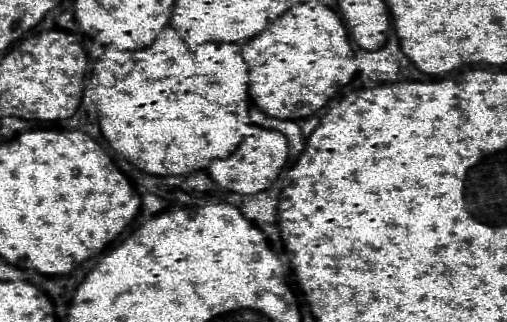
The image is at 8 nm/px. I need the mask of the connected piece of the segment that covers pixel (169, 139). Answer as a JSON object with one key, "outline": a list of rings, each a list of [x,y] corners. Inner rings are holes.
{"outline":[[[164,28],[158,34],[158,38],[154,40],[154,44],[150,44],[150,48],[128,50],[128,52],[106,48],[102,52],[102,56],[98,58],[94,68],[114,72],[114,74],[92,74],[92,78],[89,80],[92,85],[102,85],[94,88],[94,98],[96,98],[98,120],[100,120],[100,131],[103,137],[120,156],[126,158],[128,162],[132,162],[134,166],[138,166],[140,170],[148,172],[148,174],[156,174],[156,176],[176,174],[176,176],[180,176],[180,174],[188,174],[188,172],[198,170],[198,168],[206,168],[212,160],[224,160],[226,156],[230,156],[230,152],[248,134],[248,128],[250,128],[250,118],[248,118],[248,74],[250,74],[250,70],[246,68],[246,62],[242,60],[238,44],[202,44],[196,50],[188,50],[174,30]]]}

